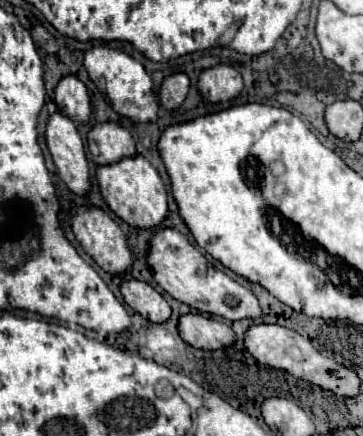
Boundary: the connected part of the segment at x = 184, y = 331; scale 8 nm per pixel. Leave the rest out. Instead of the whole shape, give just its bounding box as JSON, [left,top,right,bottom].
[177,313,235,351]

